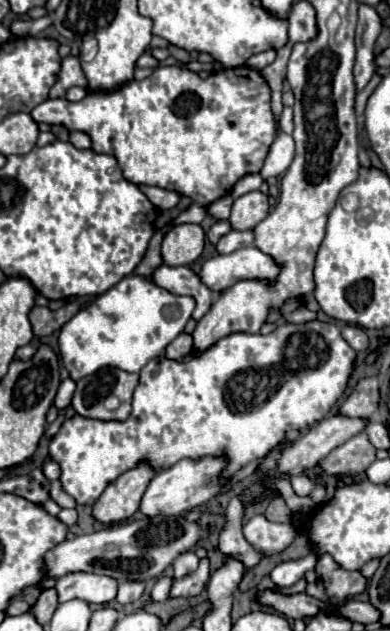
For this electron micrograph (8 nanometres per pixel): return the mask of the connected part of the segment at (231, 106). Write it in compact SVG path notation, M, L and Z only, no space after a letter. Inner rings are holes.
M177 65L159 67L143 81L133 79L111 93L87 93L77 103L49 99L37 105L31 111L31 117L37 123L65 125L69 131L87 133L93 141L91 149L95 153L113 155L131 183L145 183L189 197L189 209L183 211L175 223L201 223L207 215L207 205L227 195L243 175L259 173L277 131L271 111L271 89L265 77L247 65L215 71L207 79Z

